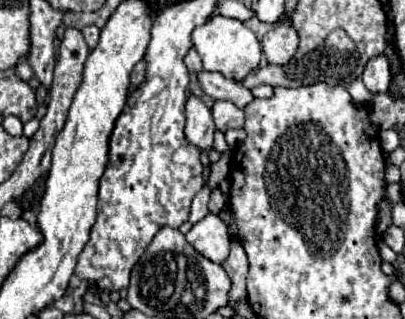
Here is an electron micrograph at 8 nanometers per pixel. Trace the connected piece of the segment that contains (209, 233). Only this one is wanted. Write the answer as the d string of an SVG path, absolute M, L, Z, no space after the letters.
M206 215L202 221L198 221L188 233L186 241L202 253L206 259L214 263L222 263L228 257L230 249L230 235L228 227L218 215Z

